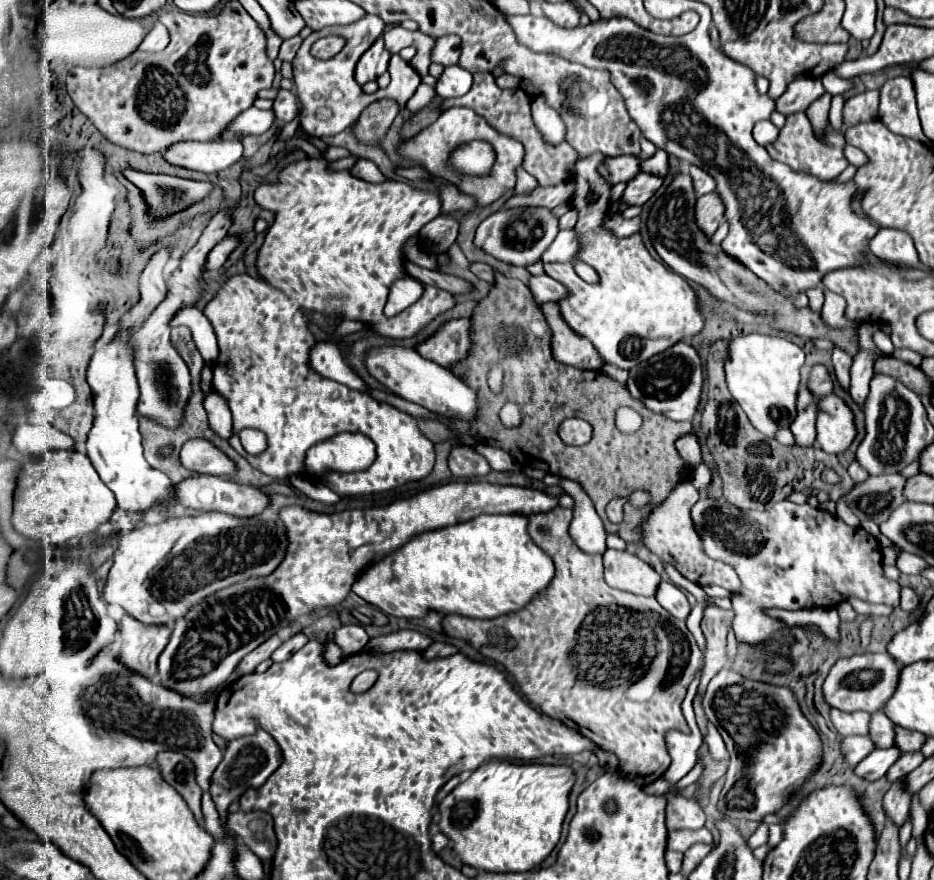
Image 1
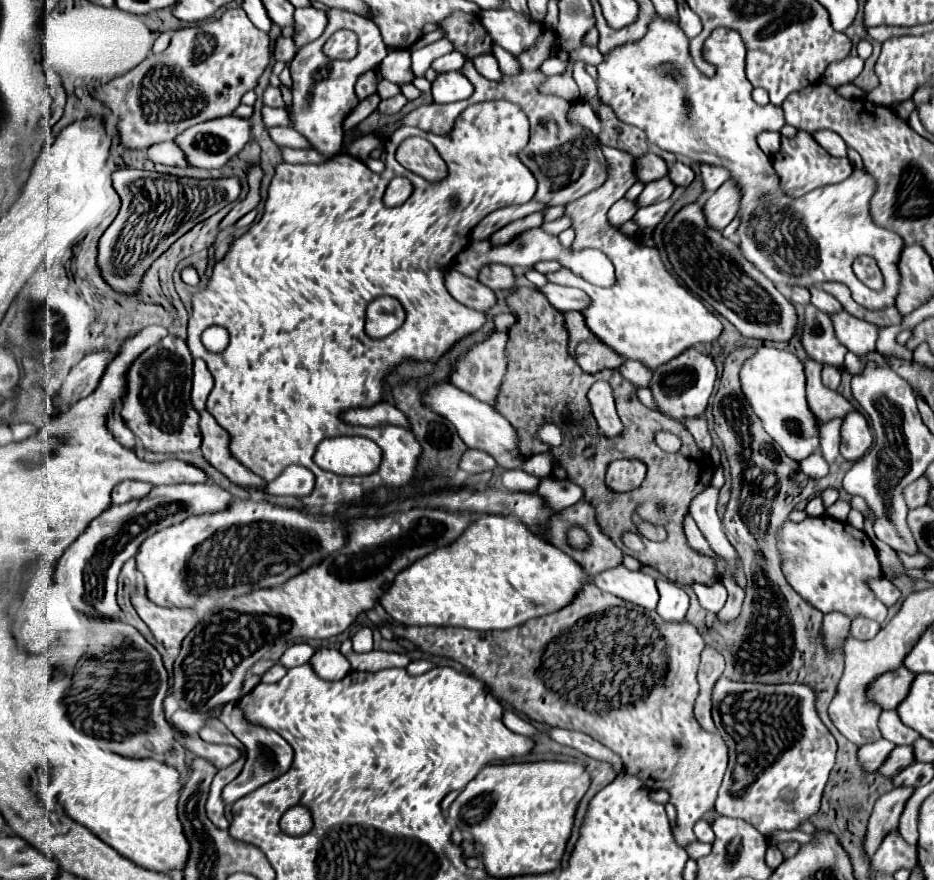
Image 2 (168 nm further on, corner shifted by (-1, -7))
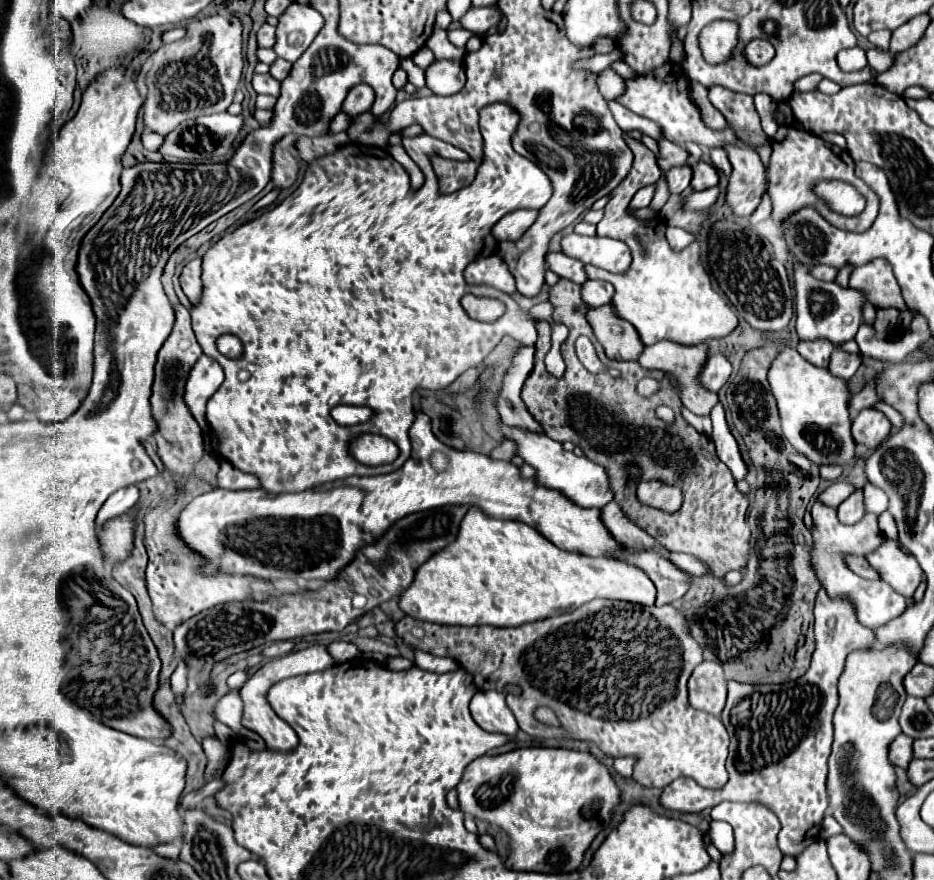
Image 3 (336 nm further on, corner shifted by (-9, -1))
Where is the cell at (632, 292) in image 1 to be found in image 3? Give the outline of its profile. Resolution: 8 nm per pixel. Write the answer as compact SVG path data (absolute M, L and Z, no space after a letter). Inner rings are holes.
M625 138L627 146L635 154L635 162L627 178L611 192L607 206L603 208L603 218L597 224L597 236L607 236L621 240L629 246L633 264L625 274L611 274L593 266L585 266L585 274L591 280L611 282L615 288L613 294L613 310L619 318L625 318L629 324L635 326L639 338L645 346L673 340L681 346L697 346L709 338L723 338L737 326L737 316L728 300L711 286L711 274L705 270L699 258L699 246L693 242L687 248L675 252L665 240L665 220L637 220L633 214L627 212L627 200L633 194L657 182L661 176L661 168L657 166L657 156L635 138Z

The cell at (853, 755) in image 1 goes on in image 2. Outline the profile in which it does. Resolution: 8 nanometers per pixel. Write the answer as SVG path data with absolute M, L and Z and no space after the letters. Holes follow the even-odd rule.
M881 738L873 744L865 744L859 748L859 764L867 772L875 772L883 766L883 762L887 760L887 756L891 754L893 748L895 748L895 744L889 744L889 740L885 740L885 738Z

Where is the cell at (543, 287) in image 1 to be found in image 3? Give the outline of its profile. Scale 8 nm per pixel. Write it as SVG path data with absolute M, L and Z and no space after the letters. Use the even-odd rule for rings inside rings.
M589 280L581 284L581 298L587 306L603 306L609 304L613 296L613 286L607 282L599 282L599 280Z

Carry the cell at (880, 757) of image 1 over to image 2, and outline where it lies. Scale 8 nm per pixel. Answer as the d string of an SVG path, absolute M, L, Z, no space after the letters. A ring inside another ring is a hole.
M897 746L893 750L893 756L889 756L889 764L885 764L881 774L883 776L895 776L897 772L901 772L905 766L909 766L913 762L915 762L913 746Z

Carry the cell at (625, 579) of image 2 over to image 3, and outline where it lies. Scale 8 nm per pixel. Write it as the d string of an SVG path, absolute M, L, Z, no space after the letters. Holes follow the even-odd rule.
M469 508L457 540L419 566L413 584L399 598L399 608L407 616L435 624L521 626L595 598L653 606L655 594L651 578L637 566L561 550L523 522L495 520L479 508Z

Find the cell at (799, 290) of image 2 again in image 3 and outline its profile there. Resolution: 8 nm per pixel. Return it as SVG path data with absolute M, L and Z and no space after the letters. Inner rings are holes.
M815 266L815 268L811 268L811 274L813 274L813 278L821 278L825 282L827 280L833 282L835 276L837 276L837 270L831 268L831 266Z

